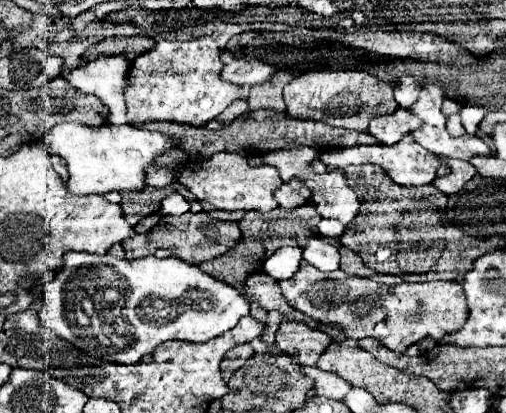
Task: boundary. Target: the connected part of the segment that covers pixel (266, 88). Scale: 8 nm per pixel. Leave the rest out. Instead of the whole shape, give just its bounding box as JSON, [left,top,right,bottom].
[249,71,293,111]

